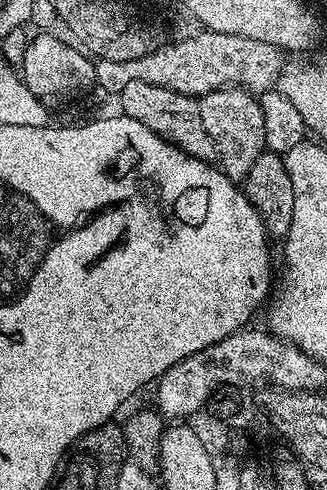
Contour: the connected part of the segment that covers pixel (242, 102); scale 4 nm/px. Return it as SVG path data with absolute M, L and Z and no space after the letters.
M218 89L198 98L201 123L209 131L209 139L217 147L217 165L230 181L247 180L249 167L267 149L265 143L265 115L261 115L261 103L254 92L245 89Z

